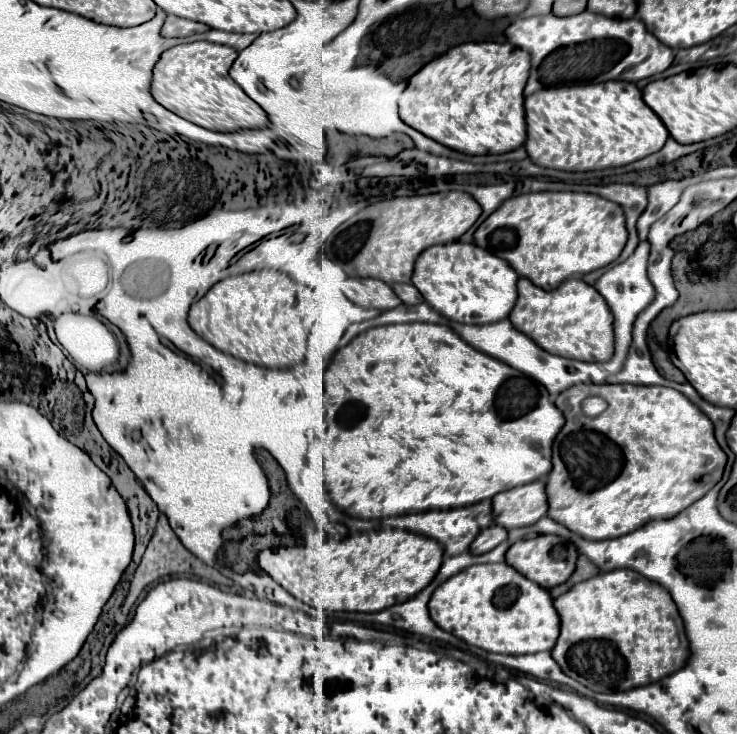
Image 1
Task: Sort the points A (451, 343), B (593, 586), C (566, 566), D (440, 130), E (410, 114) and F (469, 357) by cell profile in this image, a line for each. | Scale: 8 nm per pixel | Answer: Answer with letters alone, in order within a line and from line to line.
A F
B
C
D E

